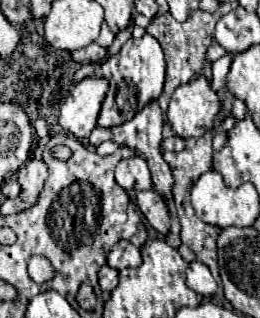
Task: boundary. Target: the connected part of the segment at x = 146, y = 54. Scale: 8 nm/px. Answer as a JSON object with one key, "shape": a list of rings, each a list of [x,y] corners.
{"shape":[[[145,34],[139,40],[129,38],[119,54],[95,70],[95,76],[105,76],[109,80],[109,92],[99,114],[99,126],[113,128],[131,120],[141,108],[141,102],[145,106],[149,98],[159,98],[165,80],[165,56],[159,42],[151,34]]]}

